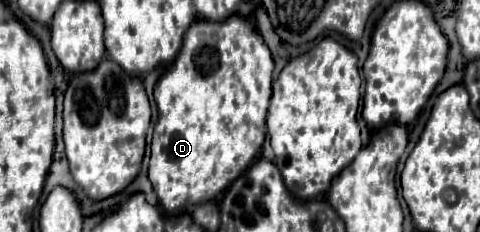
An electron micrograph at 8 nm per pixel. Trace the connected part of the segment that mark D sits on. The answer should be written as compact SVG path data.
M230 16L224 22L198 20L190 26L178 58L172 66L168 66L154 88L158 122L152 136L148 178L166 212L182 212L186 206L214 200L260 156L266 140L266 112L272 94L272 70L274 62L270 50L248 20Z

